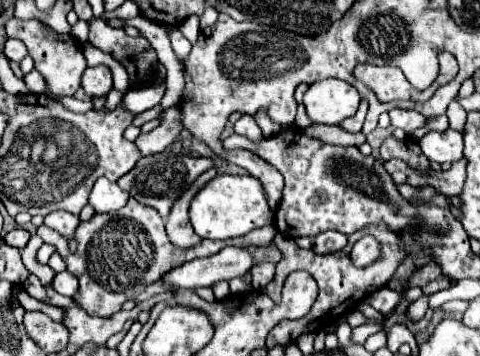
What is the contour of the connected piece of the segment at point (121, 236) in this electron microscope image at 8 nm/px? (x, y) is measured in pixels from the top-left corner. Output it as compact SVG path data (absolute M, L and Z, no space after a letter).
M130 198L128 204L116 212L106 212L106 214L94 214L92 220L80 222L80 226L74 232L76 240L76 252L68 248L68 238L58 234L56 230L48 226L38 228L38 236L54 244L58 254L64 258L68 272L72 272L80 288L76 292L76 304L86 310L92 316L108 318L116 312L120 312L122 304L130 298L136 298L148 284L156 282L160 276L170 272L172 268L186 264L194 258L204 258L210 254L220 252L226 246L266 246L272 242L276 230L274 226L264 226L260 230L252 230L240 238L232 240L200 240L200 244L192 248L174 248L174 244L168 240L166 230L164 230L164 220L160 214L150 208L140 204L138 200Z

